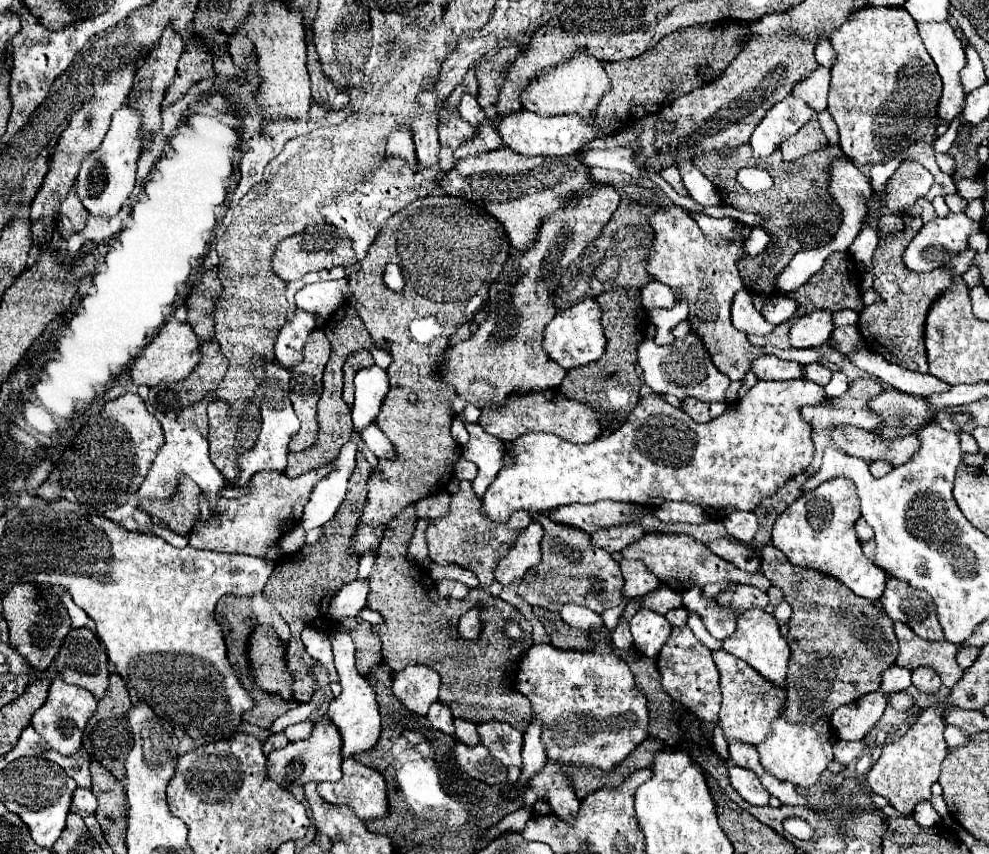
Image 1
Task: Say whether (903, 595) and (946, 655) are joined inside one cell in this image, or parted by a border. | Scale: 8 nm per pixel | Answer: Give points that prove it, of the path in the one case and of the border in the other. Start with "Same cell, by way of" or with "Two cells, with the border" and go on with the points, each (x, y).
Two cells, with the border (895, 622), (901, 621), (905, 623), (922, 639), (929, 639), (930, 641), (945, 640)

